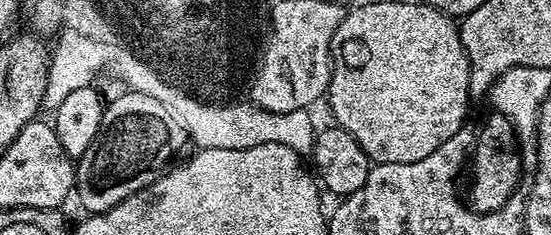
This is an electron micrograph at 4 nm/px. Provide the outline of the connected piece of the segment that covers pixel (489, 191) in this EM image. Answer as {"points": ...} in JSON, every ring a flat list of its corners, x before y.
{"points":[[492,113,490,117,483,127,478,127,473,153,469,158,471,187,467,194,465,190,466,201,479,214,500,210,511,199,512,194,520,189,519,173,523,170,523,162,519,159,519,146,515,143,517,131,511,119,496,113]]}

